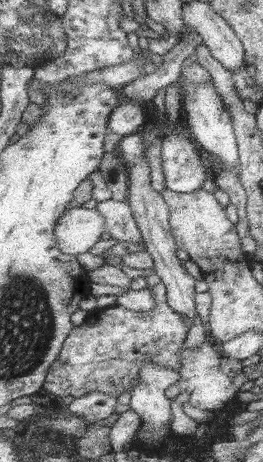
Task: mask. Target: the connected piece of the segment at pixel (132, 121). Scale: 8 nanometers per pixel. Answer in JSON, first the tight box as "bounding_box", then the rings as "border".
{"bounding_box":[109,101,147,136],"border":[[[123,101],[109,117],[109,131],[128,136],[141,131],[147,113],[139,102]]]}

